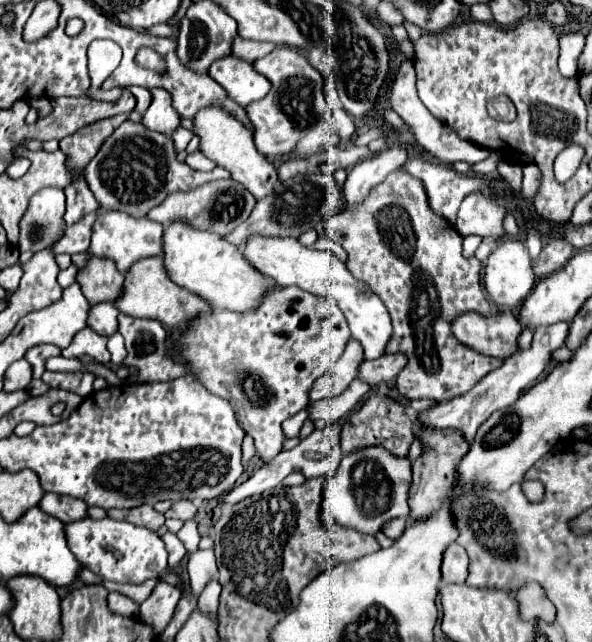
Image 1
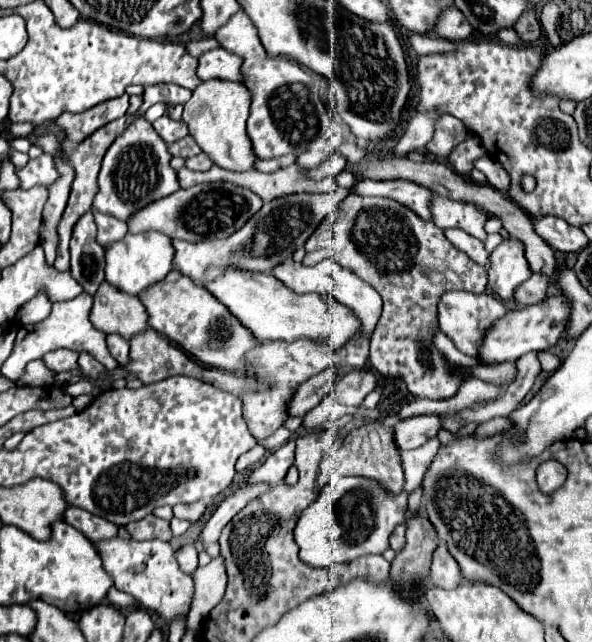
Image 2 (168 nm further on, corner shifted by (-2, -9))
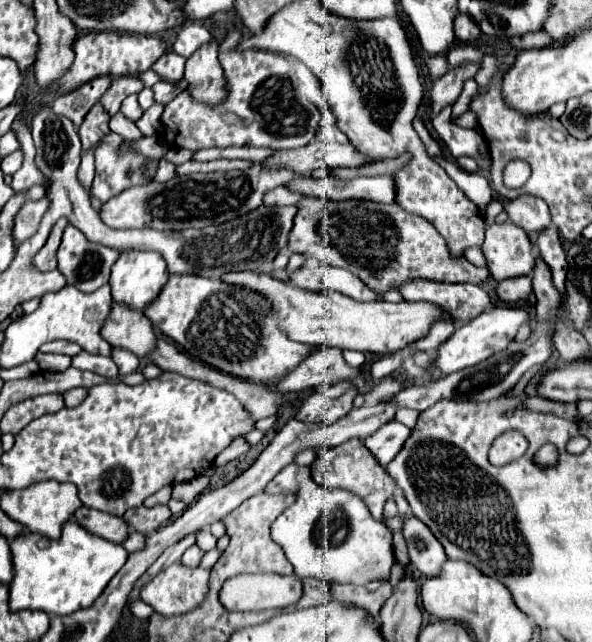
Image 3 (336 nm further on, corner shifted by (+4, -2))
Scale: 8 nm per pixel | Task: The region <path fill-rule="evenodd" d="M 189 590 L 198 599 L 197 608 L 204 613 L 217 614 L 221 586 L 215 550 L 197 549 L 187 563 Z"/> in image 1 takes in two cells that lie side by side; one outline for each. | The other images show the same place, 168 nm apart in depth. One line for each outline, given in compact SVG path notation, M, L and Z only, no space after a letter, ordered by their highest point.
M213 548L197 549L189 556L187 564L188 575L190 575L189 590L195 595L195 598L198 598L209 578L219 578L215 550Z
M209 578L209 581L205 582L204 590L200 592L200 596L197 598L197 608L204 613L217 614L220 594L219 578Z

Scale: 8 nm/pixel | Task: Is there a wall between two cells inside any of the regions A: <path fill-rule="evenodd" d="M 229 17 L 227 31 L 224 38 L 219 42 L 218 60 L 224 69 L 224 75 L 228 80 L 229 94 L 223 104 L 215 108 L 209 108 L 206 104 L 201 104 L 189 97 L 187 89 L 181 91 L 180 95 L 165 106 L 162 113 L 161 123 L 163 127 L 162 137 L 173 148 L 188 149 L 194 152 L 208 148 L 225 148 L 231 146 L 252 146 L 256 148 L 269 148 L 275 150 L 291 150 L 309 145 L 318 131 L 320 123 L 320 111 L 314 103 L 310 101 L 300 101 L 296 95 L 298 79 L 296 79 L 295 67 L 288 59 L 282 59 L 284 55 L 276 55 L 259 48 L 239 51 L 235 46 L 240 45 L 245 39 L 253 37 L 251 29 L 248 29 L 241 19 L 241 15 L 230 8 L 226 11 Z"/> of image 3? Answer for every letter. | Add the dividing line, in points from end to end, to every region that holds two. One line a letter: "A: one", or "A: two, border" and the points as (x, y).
A: one

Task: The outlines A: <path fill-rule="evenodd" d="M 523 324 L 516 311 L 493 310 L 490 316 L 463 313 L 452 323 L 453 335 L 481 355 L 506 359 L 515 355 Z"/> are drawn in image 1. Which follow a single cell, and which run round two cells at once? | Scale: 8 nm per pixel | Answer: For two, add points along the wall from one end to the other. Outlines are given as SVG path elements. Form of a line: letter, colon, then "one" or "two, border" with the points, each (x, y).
A: one

